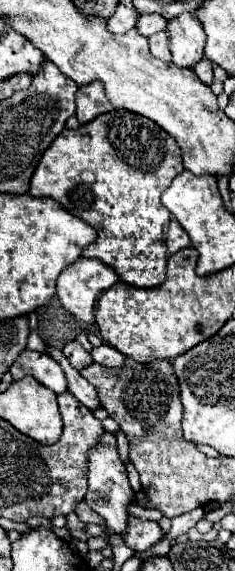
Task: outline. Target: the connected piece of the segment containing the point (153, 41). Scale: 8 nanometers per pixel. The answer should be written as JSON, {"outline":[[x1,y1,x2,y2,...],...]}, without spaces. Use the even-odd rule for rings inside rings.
{"outline":[[158,32,158,34,150,36,148,42,150,42,150,52,152,52,158,60,172,62,172,54,170,54,170,48,168,48,168,34,166,34,166,32]]}

